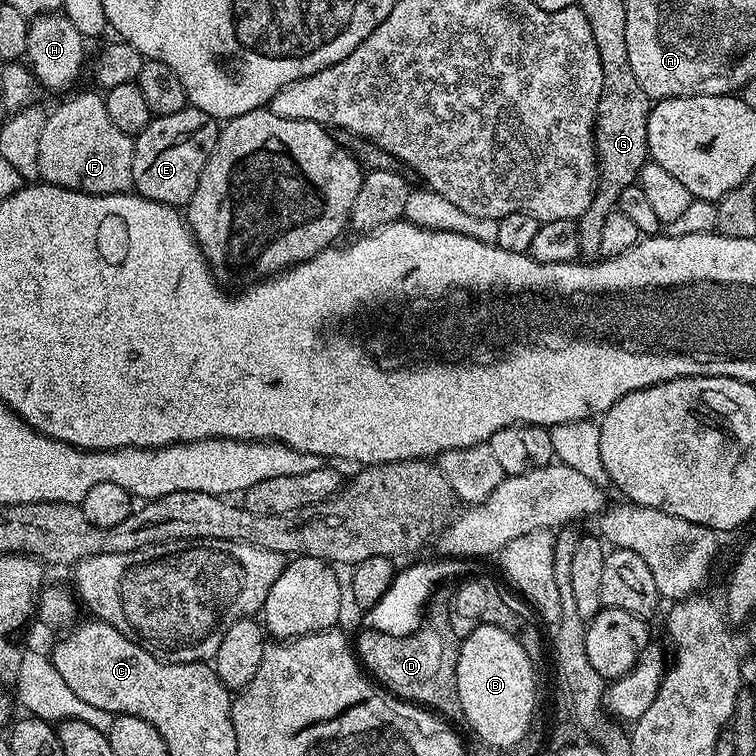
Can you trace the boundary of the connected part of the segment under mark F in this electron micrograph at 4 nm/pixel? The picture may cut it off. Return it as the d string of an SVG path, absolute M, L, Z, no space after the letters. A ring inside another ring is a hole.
M96 92L69 95L65 104L47 113L37 158L39 179L43 183L95 196L128 192L132 188L133 137L114 126L110 114L106 114L103 95Z

